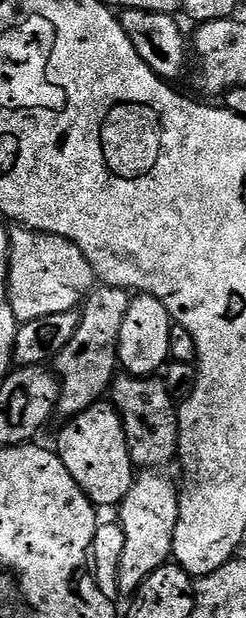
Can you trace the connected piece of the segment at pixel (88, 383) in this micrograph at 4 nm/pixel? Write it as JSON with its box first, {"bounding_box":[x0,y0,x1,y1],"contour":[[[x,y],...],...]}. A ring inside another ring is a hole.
{"bounding_box":[51,284,130,418],"contour":[[[102,284],[100,287],[94,288],[80,306],[79,327],[75,331],[75,335],[71,335],[71,343],[67,343],[67,347],[63,347],[63,351],[59,351],[59,355],[53,358],[51,362],[52,372],[61,382],[61,394],[57,400],[57,413],[60,416],[63,415],[62,418],[78,417],[83,411],[90,409],[92,405],[98,404],[104,398],[101,397],[104,393],[106,396],[110,392],[111,386],[119,373],[117,340],[119,339],[119,331],[123,327],[123,315],[127,315],[130,300],[130,290]]]}

